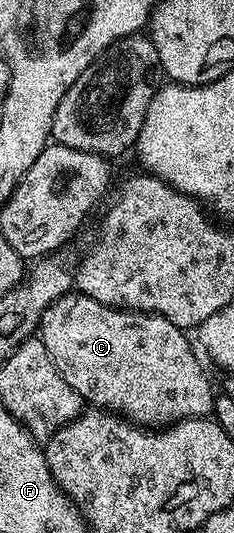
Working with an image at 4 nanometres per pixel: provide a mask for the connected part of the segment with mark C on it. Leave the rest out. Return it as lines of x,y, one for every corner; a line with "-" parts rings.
71,290
56,302
49,304
44,310
40,325
40,339
44,342
56,370
60,370
60,374
64,374
64,382
68,382
68,386
72,386
72,390
76,390
87,405
104,408
108,412
113,412
129,420
131,424
147,430
161,430
171,424
178,424
181,420
206,418
213,413
216,389
210,385
210,380
206,377
206,372
202,369
202,364
198,361
198,356
194,353
194,348
190,345
190,340
186,336
189,335
183,329
178,328
172,322
168,322
162,316
110,308
106,304
96,302
96,298
88,298
77,290

